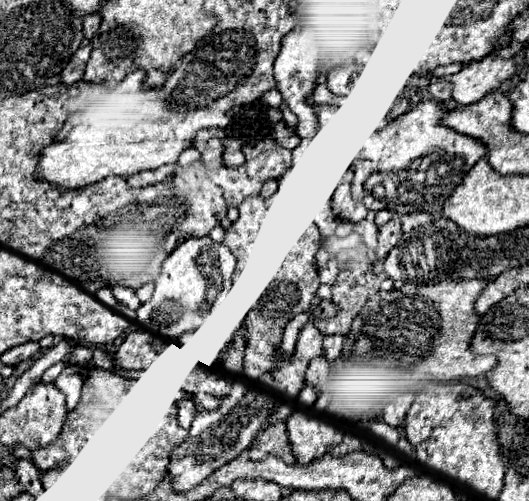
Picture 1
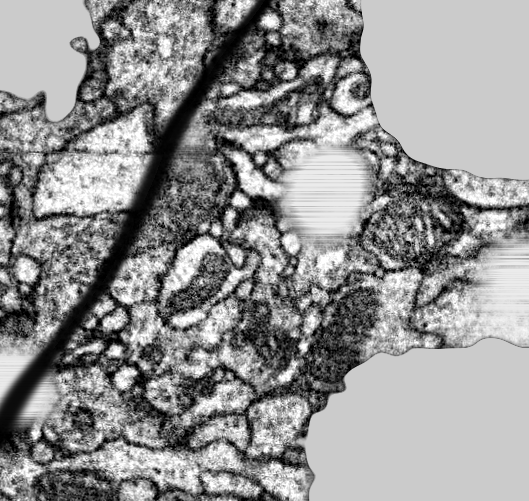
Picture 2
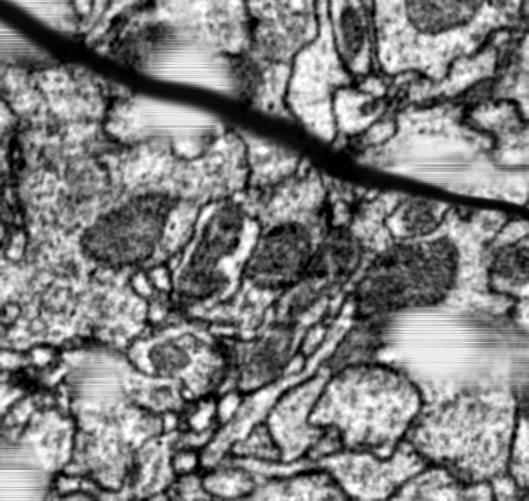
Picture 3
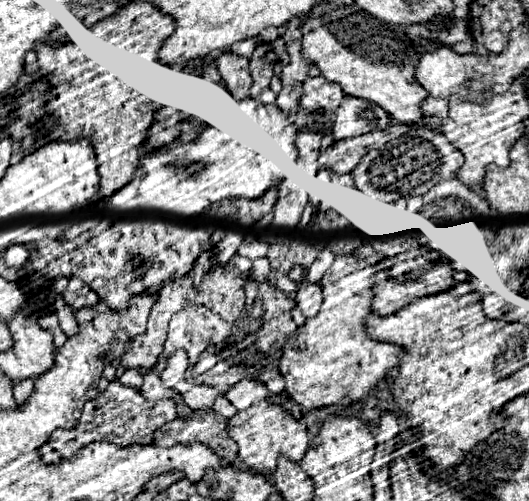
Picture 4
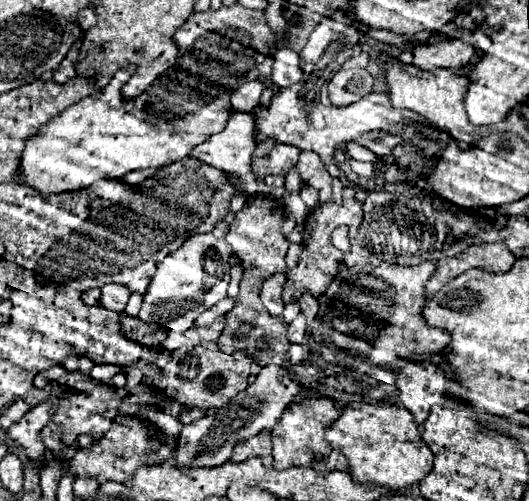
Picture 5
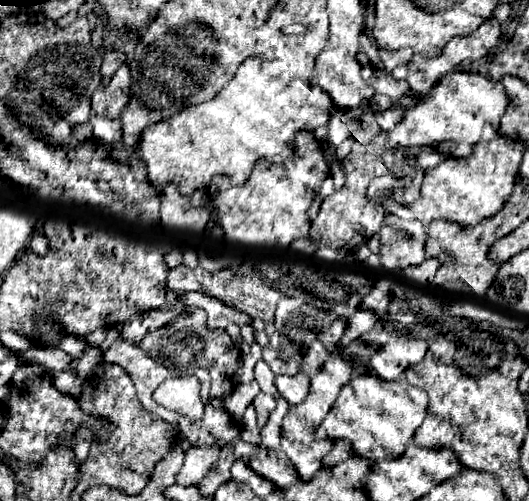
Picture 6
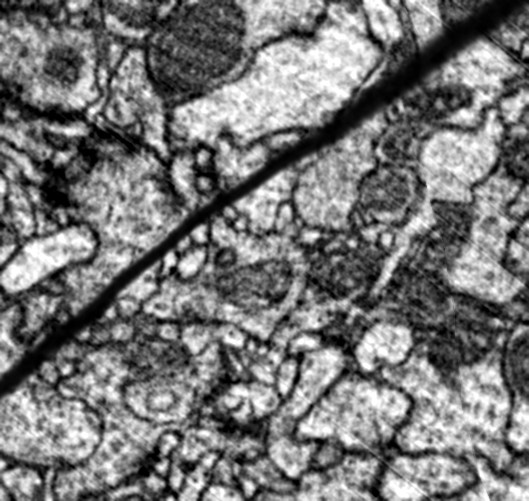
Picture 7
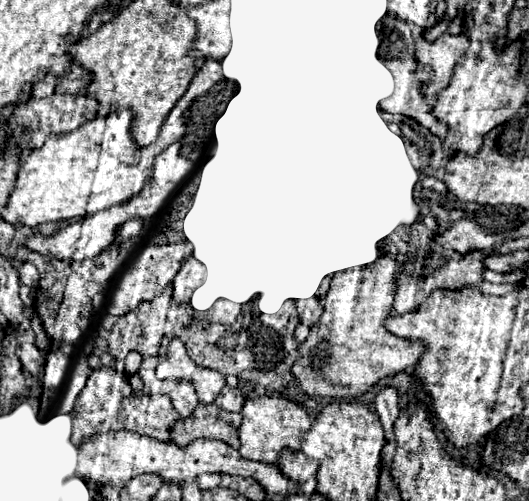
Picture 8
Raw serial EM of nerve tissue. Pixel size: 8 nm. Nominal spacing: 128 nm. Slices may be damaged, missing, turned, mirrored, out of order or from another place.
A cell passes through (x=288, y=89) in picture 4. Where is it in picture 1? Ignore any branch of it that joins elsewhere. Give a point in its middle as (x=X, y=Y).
(x=297, y=67)

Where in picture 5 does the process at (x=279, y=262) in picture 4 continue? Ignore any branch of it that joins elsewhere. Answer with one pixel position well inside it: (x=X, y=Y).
(x=321, y=262)

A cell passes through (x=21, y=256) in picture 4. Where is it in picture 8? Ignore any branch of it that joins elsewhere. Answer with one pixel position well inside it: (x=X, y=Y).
(x=28, y=275)

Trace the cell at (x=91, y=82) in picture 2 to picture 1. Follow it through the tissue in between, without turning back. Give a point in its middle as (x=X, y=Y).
(x=73, y=74)

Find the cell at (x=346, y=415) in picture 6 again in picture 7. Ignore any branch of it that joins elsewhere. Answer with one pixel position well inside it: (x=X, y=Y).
(x=362, y=411)

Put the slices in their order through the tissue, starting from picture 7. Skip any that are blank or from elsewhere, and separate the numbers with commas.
7, 6, 3, 1, 5, 2, 8, 4

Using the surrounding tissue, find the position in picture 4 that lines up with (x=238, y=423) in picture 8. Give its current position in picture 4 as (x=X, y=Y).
(x=240, y=426)

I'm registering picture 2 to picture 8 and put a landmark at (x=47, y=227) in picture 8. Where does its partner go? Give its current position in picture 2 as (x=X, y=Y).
(x=48, y=228)

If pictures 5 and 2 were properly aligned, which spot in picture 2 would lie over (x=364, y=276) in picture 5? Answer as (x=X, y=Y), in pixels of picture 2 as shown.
(x=372, y=275)

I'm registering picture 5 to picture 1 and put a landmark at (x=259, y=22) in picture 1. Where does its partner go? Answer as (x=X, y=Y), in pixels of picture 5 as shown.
(x=259, y=18)

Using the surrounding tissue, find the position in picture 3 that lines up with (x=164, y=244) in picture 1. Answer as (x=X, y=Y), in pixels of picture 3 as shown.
(x=191, y=216)

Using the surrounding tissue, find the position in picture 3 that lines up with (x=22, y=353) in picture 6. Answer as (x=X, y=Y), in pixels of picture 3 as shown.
(x=12, y=344)

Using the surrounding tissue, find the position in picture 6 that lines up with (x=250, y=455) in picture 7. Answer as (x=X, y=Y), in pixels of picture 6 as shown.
(x=268, y=454)

